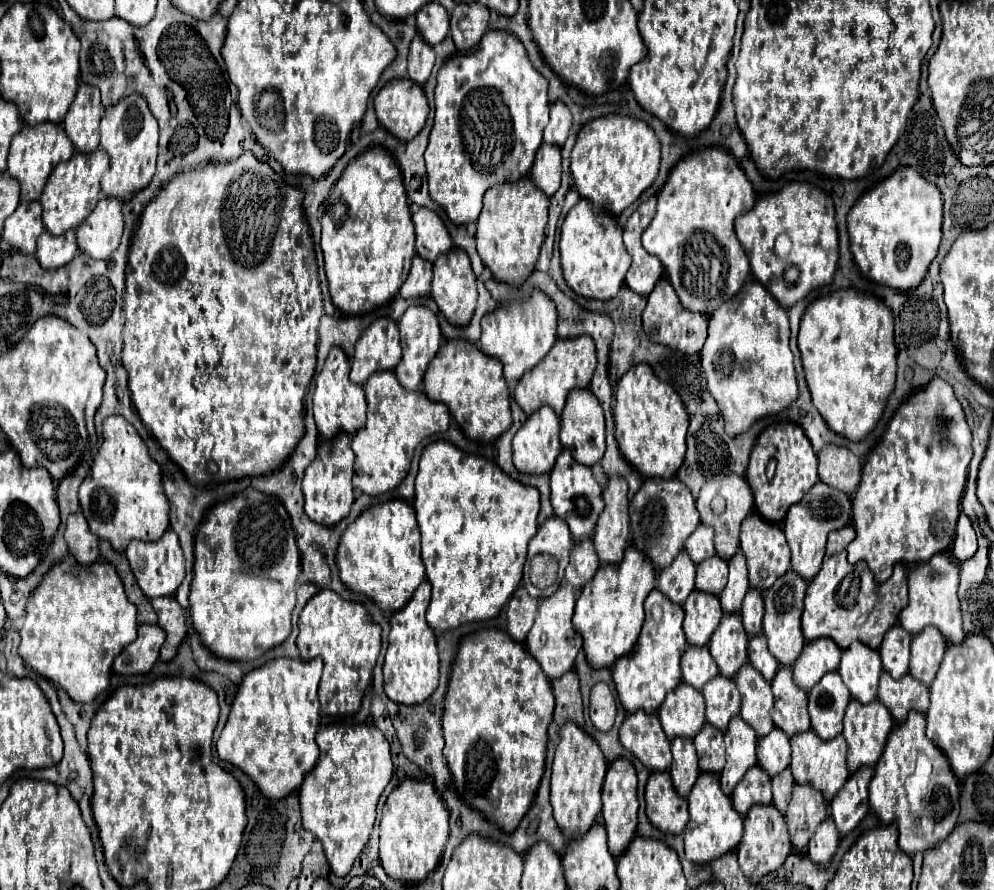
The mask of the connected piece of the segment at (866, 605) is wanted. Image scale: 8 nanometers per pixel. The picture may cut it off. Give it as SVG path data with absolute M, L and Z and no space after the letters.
M843 526L829 534L827 552L819 574L809 582L805 594L805 610L801 616L805 640L831 638L841 650L847 650L851 642L859 640L869 648L877 650L883 642L885 632L897 624L897 616L907 606L907 570L903 564L895 566L891 580L885 584L875 584L875 580L863 580L867 574L865 564L851 566L847 562L847 546L855 540L853 526Z

